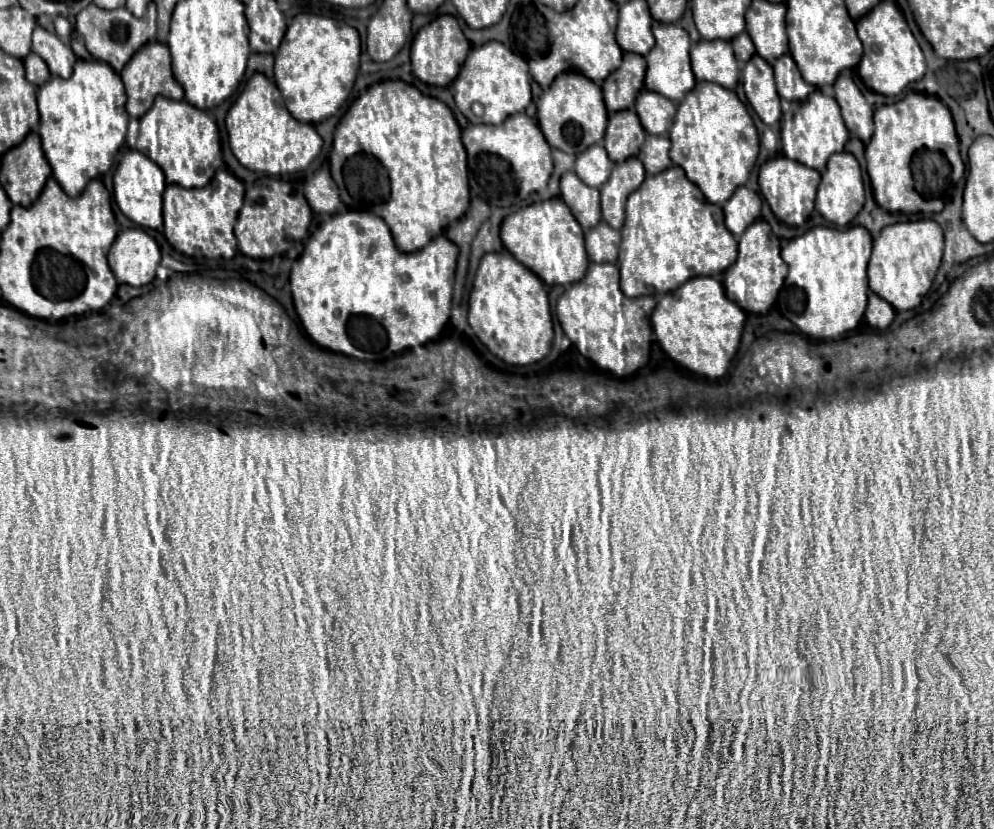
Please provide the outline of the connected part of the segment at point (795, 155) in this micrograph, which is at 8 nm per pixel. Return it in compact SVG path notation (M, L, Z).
M813 91L805 101L791 103L791 109L781 119L781 141L785 157L791 157L793 161L799 161L811 169L819 169L819 173L823 173L827 159L833 153L844 150L848 139L849 131L841 119L837 101L823 91Z

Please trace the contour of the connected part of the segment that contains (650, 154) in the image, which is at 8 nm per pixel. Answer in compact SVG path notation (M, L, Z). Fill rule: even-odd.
M647 135L647 141L643 143L643 149L639 153L639 159L645 165L647 175L655 175L661 173L663 169L671 167L671 159L669 159L669 147L671 141L665 135Z

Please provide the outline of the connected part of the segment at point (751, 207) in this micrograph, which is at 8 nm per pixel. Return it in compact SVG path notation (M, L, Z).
M739 187L729 201L723 205L725 213L725 225L735 235L741 237L741 233L755 223L761 217L762 199L755 191L747 187Z

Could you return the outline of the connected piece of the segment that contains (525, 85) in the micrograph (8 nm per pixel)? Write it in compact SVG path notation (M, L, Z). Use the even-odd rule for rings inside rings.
M489 41L481 47L473 47L457 79L453 81L453 97L455 97L459 111L471 123L501 125L509 115L523 113L527 105L533 101L529 67L525 59L515 55L509 47L505 47L499 41Z

